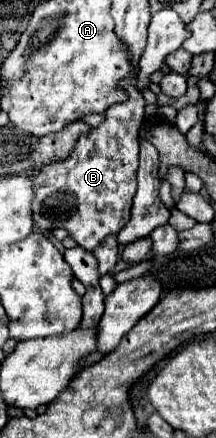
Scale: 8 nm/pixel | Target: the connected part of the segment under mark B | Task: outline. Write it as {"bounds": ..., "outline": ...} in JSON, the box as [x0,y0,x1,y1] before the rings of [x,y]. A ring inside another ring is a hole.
{"bounds":[31,73,145,251],"outline":[[[137,73],[133,77],[125,77],[119,81],[119,87],[127,91],[129,99],[125,103],[111,105],[105,111],[105,121],[99,127],[89,129],[89,133],[81,135],[75,149],[69,153],[65,161],[59,163],[47,163],[41,167],[41,171],[33,177],[33,189],[35,197],[31,203],[33,209],[33,221],[35,227],[41,231],[51,229],[67,229],[69,237],[75,239],[75,243],[87,251],[93,251],[105,235],[119,233],[131,215],[131,203],[137,189],[137,165],[139,165],[139,129],[145,119],[145,99],[141,91],[137,89]]]}

